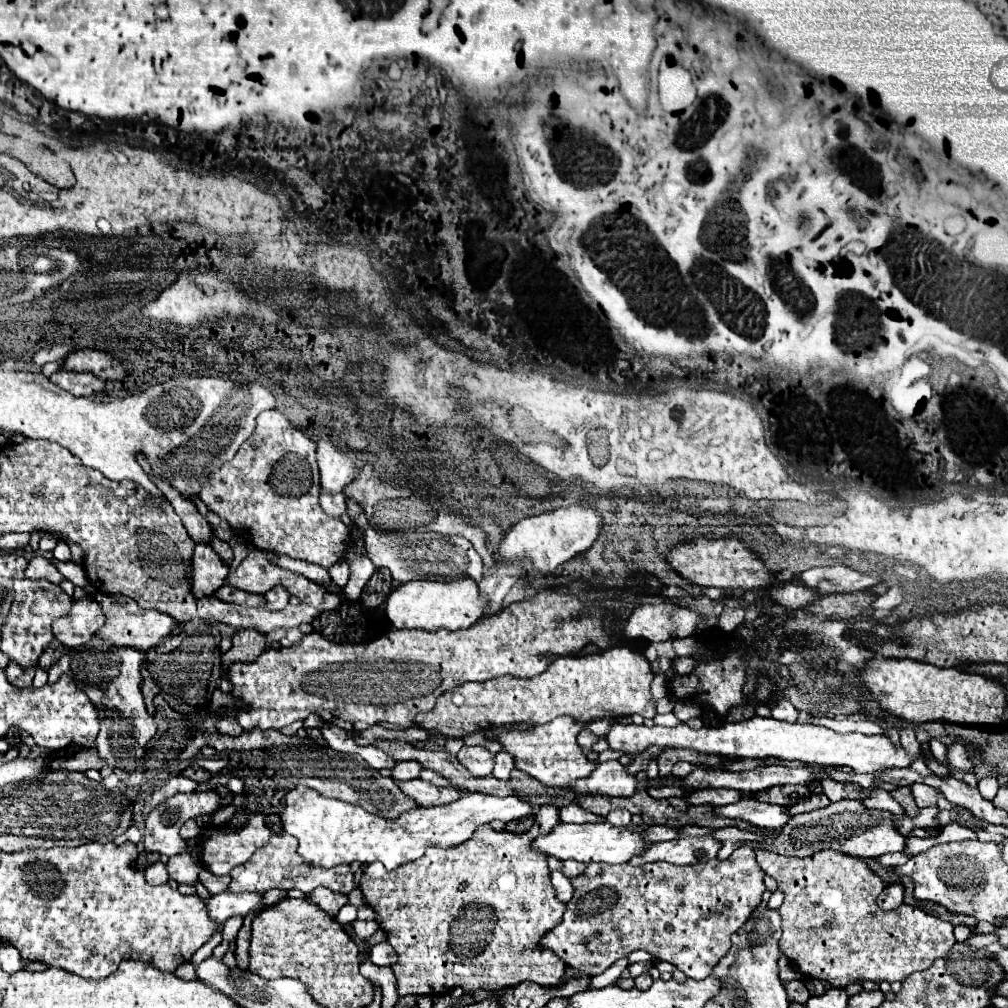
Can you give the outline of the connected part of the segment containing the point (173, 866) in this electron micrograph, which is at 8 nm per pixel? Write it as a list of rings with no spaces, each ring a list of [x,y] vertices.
[[[183,850],[169,858],[167,872],[173,880],[177,880],[177,884],[195,884],[197,874],[201,872],[201,864],[195,864],[191,860],[191,854],[187,850]]]

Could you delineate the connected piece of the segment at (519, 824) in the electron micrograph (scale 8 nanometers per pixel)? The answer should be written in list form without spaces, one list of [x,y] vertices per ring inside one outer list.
[[[531,814],[531,816],[527,816],[527,818],[522,818],[507,823],[504,829],[511,833],[521,834],[528,831],[533,824],[535,824],[535,816]]]

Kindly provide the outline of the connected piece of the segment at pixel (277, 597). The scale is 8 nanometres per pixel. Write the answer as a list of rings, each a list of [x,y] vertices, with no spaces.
[[[275,586],[273,590],[269,590],[267,594],[265,594],[265,608],[267,610],[281,610],[281,608],[285,608],[287,604],[289,604],[289,598],[291,598],[291,594],[283,588],[283,586]]]

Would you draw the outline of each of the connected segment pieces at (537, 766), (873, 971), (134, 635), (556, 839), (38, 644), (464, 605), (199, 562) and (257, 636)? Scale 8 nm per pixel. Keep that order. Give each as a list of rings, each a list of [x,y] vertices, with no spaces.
[[[559,716],[549,724],[535,726],[529,732],[507,730],[497,740],[505,744],[505,750],[515,756],[515,768],[527,772],[531,778],[543,782],[545,786],[569,786],[579,778],[587,778],[597,762],[587,760],[581,746],[577,744],[577,732],[581,730],[581,722],[569,716]]]
[[[767,850],[757,852],[757,864],[769,876],[773,876],[779,888],[785,894],[785,902],[779,912],[783,916],[781,922],[781,940],[779,950],[787,956],[803,976],[827,980],[835,988],[845,988],[853,982],[895,982],[907,978],[911,972],[929,968],[937,958],[945,956],[953,944],[953,924],[931,914],[925,914],[917,906],[903,904],[891,912],[883,912],[877,906],[877,896],[883,890],[883,880],[869,870],[869,866],[855,856],[847,856],[835,850],[821,850],[807,858],[789,858],[779,856]]]
[[[95,592],[93,598],[103,606],[103,614],[107,618],[103,630],[99,630],[97,636],[101,636],[101,640],[113,642],[115,646],[135,646],[139,650],[149,650],[151,646],[157,646],[165,636],[173,634],[175,630],[177,622],[169,614],[159,610],[143,610],[137,606],[137,602],[133,602],[133,598],[101,594],[101,592]]]
[[[607,820],[603,822],[587,822],[587,824],[557,824],[551,834],[543,834],[533,842],[535,850],[545,852],[547,856],[557,856],[559,860],[577,860],[583,864],[605,862],[605,864],[621,864],[629,862],[633,856],[643,856],[649,842],[641,836],[641,830],[633,826],[613,826]]]
[[[23,578],[13,582],[13,590],[15,598],[7,614],[7,620],[3,622],[1,628],[1,650],[27,670],[39,660],[43,648],[53,640],[51,622],[55,618],[61,618],[61,614],[69,612],[71,598],[57,584],[51,584],[49,580]]]
[[[465,576],[455,582],[427,582],[413,580],[395,588],[385,604],[385,614],[395,628],[421,628],[421,630],[461,630],[473,626],[489,610],[489,600],[479,596],[477,582]]]
[[[197,544],[193,554],[193,592],[201,596],[211,596],[219,590],[229,574],[229,566],[217,556],[211,546]]]
[[[253,628],[251,630],[235,630],[231,650],[221,656],[223,670],[227,670],[227,666],[231,666],[233,662],[245,662],[245,660],[257,658],[265,648],[267,648],[265,634],[261,634],[259,630],[253,630]]]

